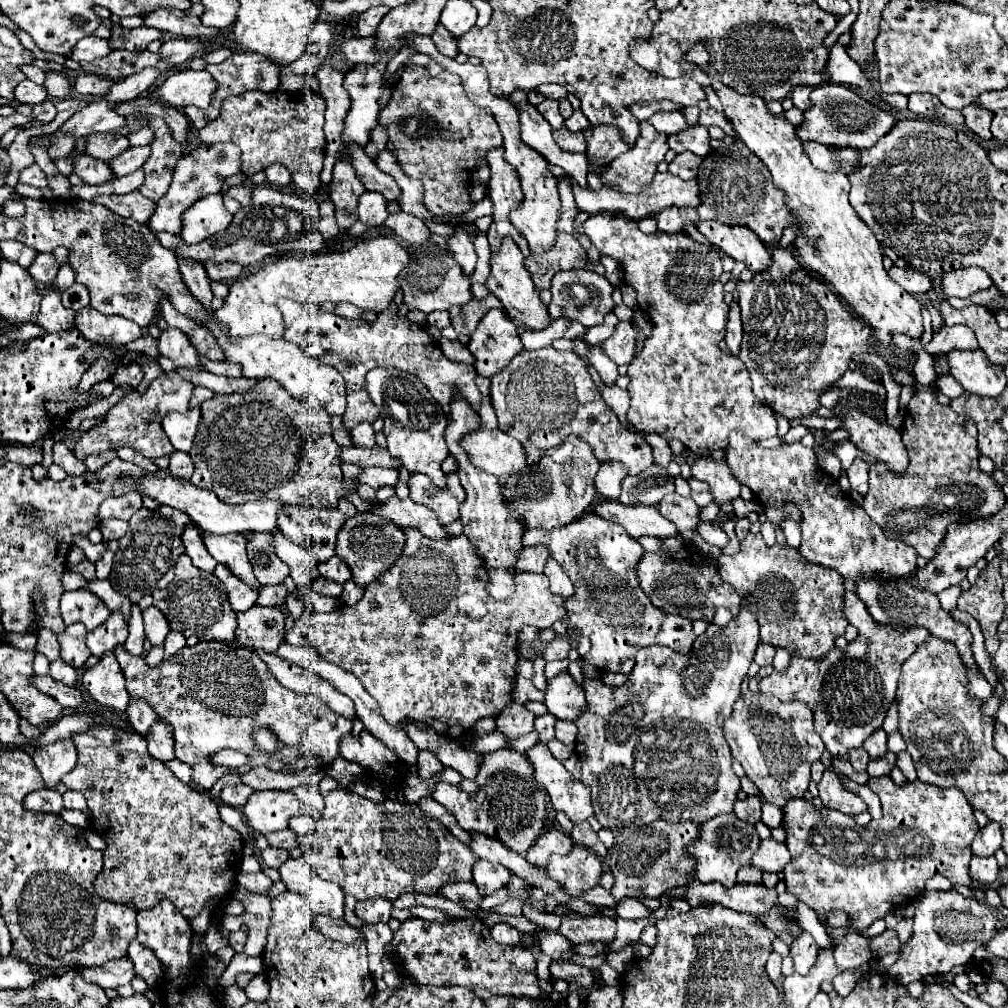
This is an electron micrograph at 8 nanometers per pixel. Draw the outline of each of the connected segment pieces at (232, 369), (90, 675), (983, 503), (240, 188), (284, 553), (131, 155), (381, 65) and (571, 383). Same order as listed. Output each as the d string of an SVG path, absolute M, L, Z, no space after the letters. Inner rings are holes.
M198 355L198 361L206 371L212 371L214 375L224 375L224 377L242 377L240 365L230 363L230 361L210 361L208 357Z
M112 651L104 653L94 667L86 669L82 683L96 703L112 711L124 711L130 701L122 669Z
M916 383L916 389L918 393L906 409L902 431L910 455L908 473L896 477L888 473L882 463L870 467L870 489L864 495L864 509L888 537L912 545L924 559L934 559L948 525L998 513L1006 505L1006 495L996 481L978 467L976 423L970 417L954 413L950 405L940 405L934 397L936 383L928 387Z
M246 183L246 185L234 185L234 187L230 187L224 195L240 201L242 207L248 207L248 205L252 203L252 187L250 187L248 183Z
M272 529L270 535L272 535L274 553L290 567L290 577L294 579L298 589L308 587L316 577L320 577L318 561L310 551L288 541L278 529Z
M130 147L120 157L116 157L116 161L112 161L110 167L112 171L118 173L118 177L122 177L134 173L136 169L142 169L148 157L150 157L150 147Z
M380 55L376 65L354 65L344 77L344 89L352 99L352 107L346 117L346 133L344 137L352 137L352 141L366 145L370 129L376 127L378 117L378 99L382 95L382 75L386 71L388 59Z
M544 347L536 353L522 351L506 369L492 375L490 381L498 429L524 445L528 463L538 463L546 449L562 445L568 435L584 437L598 461L620 461L630 469L630 475L640 475L654 463L648 441L620 423L576 353L558 351L554 347Z

